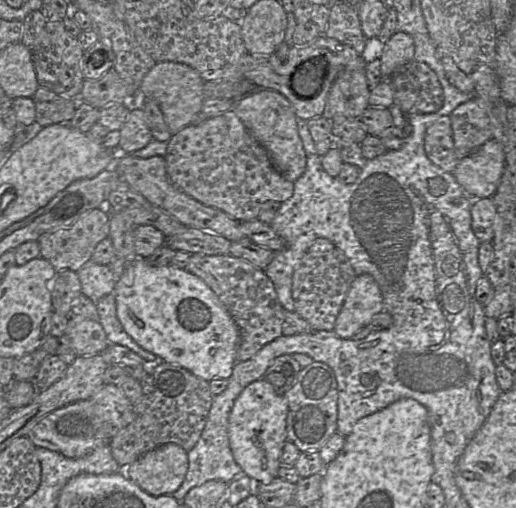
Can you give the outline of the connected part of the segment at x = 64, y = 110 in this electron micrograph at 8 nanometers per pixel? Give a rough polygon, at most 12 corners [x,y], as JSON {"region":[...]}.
{"region":[[41,86],[32,98],[42,127],[71,121],[77,99]]}

